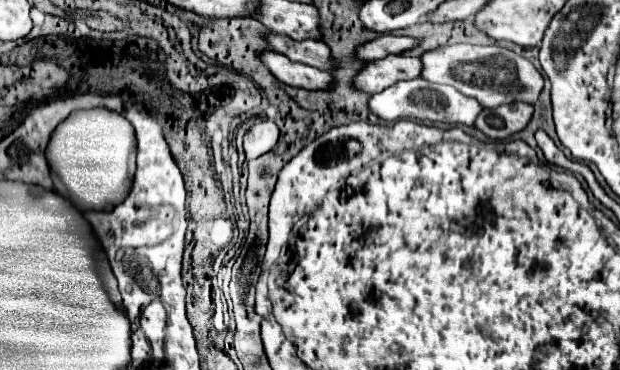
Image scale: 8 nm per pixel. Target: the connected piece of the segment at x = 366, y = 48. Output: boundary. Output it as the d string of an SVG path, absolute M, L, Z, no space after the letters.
M385 34L385 36L379 36L377 40L365 42L363 46L357 46L357 50L355 50L355 58L361 60L361 62L371 62L371 60L385 58L385 56L389 56L389 54L401 54L403 50L415 48L417 44L419 44L417 38Z

